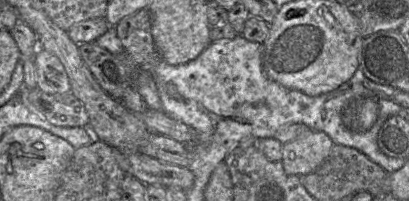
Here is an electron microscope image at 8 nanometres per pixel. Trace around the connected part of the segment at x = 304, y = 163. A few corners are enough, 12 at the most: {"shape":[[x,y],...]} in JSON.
{"shape":[[317,130],[283,144],[285,172],[313,173],[333,145]]}

